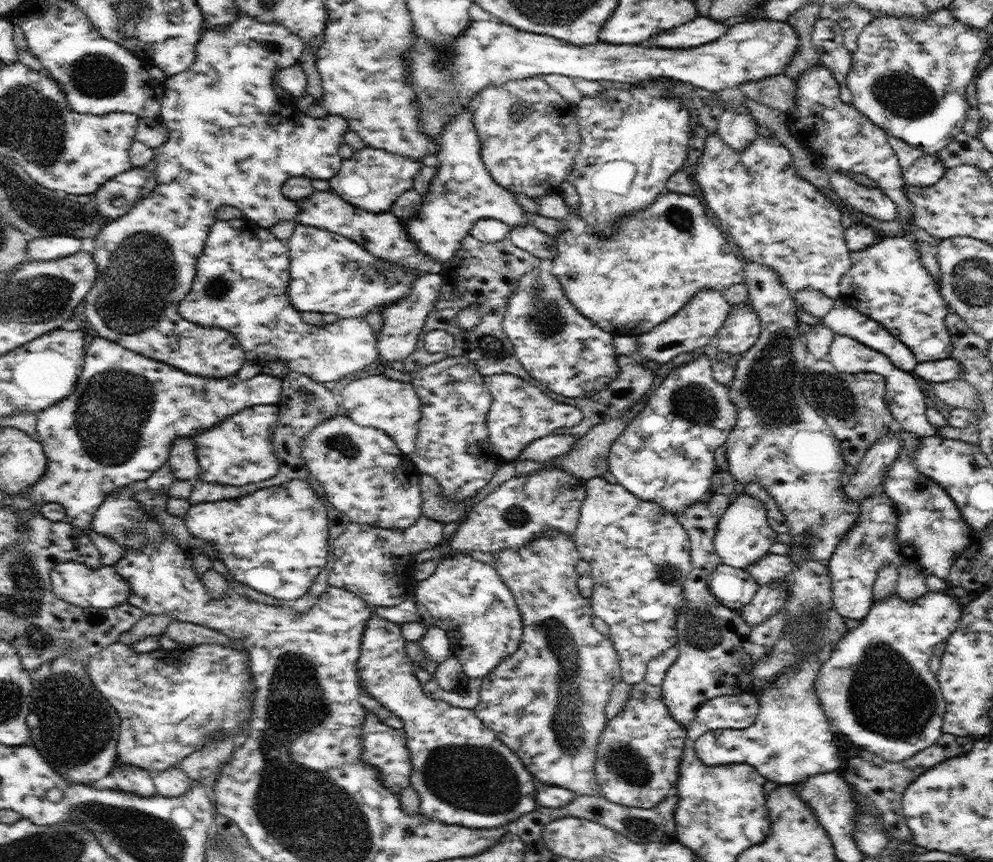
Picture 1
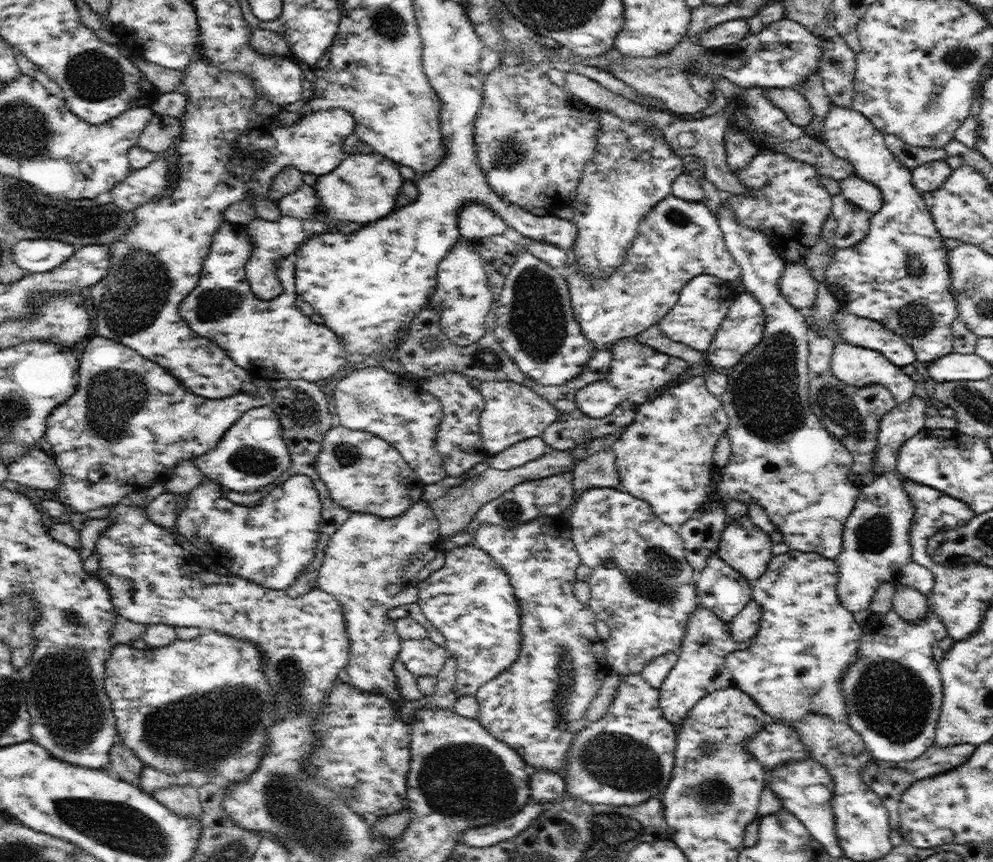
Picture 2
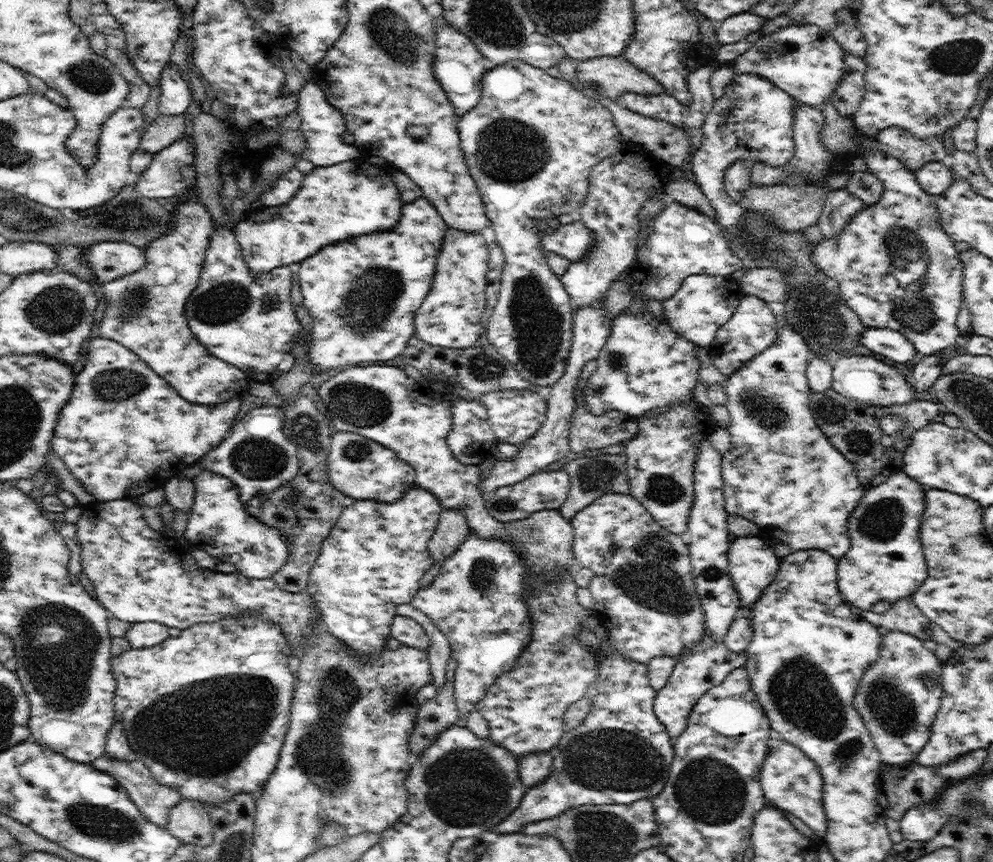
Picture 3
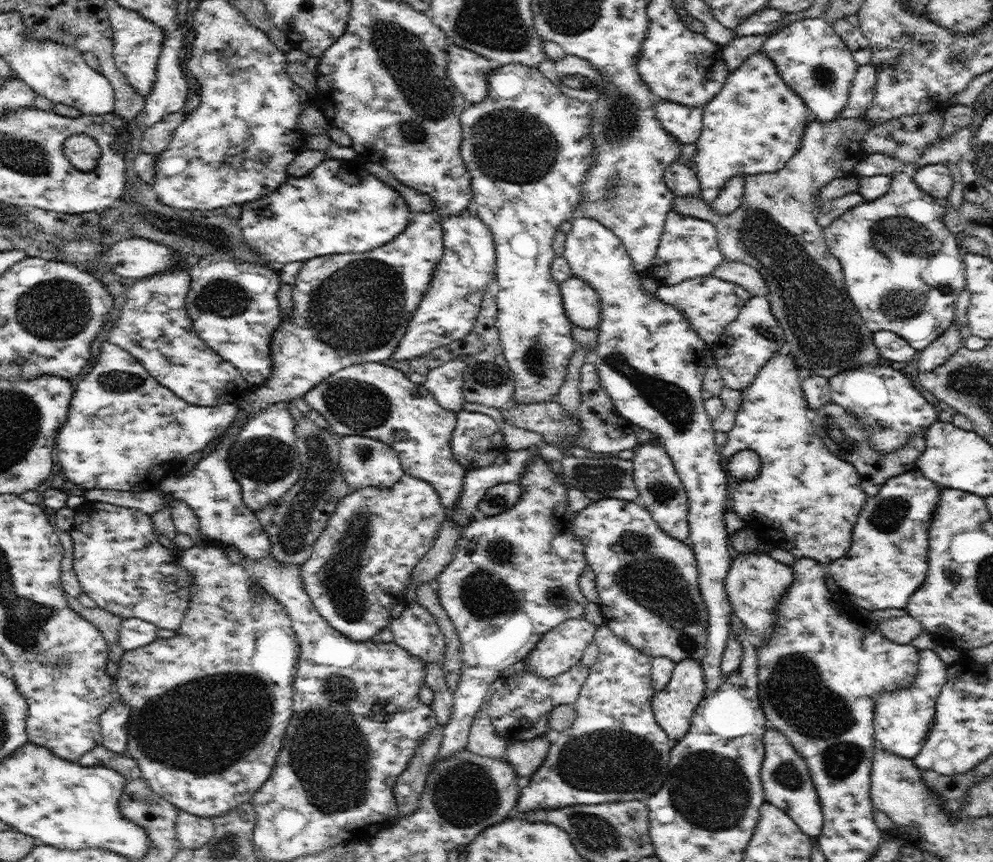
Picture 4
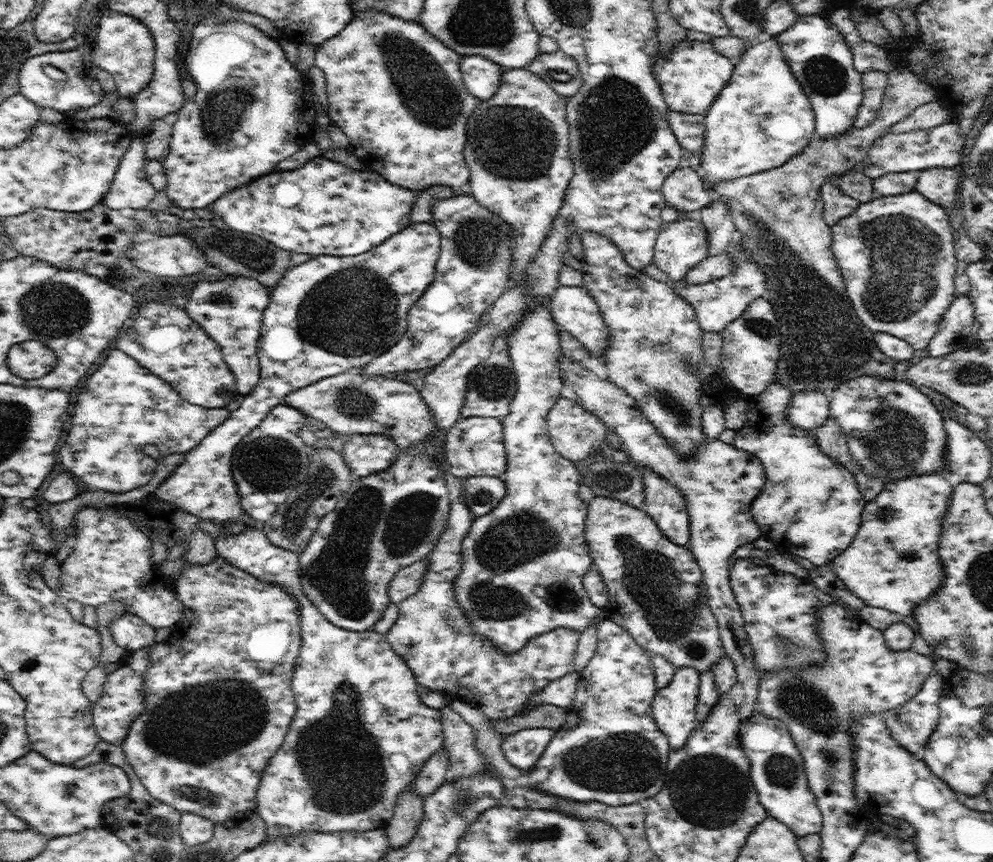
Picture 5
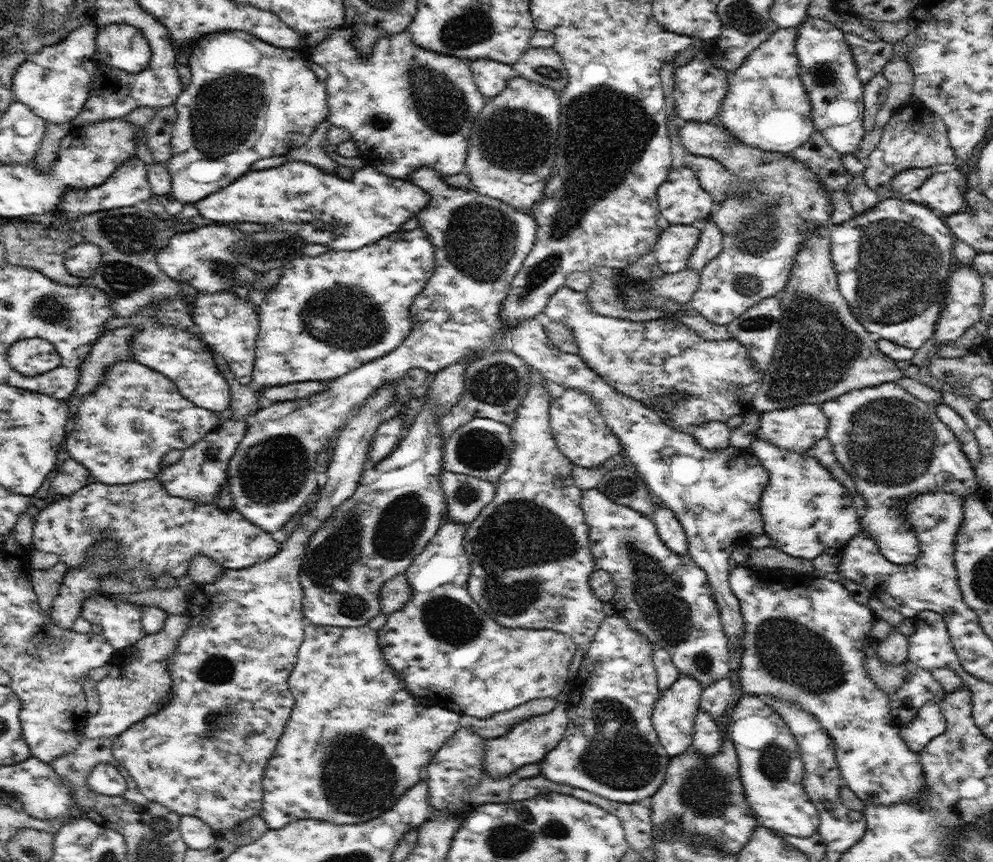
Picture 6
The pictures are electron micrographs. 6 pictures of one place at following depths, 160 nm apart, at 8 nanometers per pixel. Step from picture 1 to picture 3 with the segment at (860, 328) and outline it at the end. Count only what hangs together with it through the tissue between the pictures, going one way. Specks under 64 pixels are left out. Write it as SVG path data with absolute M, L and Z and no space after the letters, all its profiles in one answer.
M868 328L862 334L862 346L872 352L882 354L897 363L906 363L914 358L917 350L912 342L896 330Z

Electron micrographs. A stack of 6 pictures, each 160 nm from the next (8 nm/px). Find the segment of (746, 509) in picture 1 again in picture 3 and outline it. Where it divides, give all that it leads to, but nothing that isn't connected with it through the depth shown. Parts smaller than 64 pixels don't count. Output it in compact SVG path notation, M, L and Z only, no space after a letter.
M761 536L732 537L729 546L732 582L739 592L741 608L750 609L774 580L780 558L774 553L772 545L766 544Z

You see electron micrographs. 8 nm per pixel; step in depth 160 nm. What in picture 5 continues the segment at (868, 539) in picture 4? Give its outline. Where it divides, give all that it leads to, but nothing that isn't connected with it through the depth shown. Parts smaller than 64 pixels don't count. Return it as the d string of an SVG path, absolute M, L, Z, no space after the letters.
M928 473L921 474L916 477L902 478L901 481L885 483L885 487L882 492L878 494L873 501L867 502L864 507L860 528L857 535L854 537L854 541L851 546L848 546L846 550L843 550L831 563L832 570L846 583L846 586L854 593L858 598L864 601L865 606L876 606L876 608L886 608L890 612L898 612L904 616L912 616L913 610L937 593L939 586L944 580L944 571L942 563L938 556L938 548L940 548L940 537L942 530L942 523L944 522L950 501L953 493L953 487L950 482L942 476L942 473Z

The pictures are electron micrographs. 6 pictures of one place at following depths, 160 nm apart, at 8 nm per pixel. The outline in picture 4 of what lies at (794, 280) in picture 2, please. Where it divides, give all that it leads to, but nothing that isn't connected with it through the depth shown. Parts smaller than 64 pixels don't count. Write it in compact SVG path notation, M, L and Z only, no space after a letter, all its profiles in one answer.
M725 258L722 265L718 265L716 271L712 272L710 277L722 282L727 281L728 283L740 285L742 289L746 289L753 296L766 296L766 293L768 293L766 280L760 276L758 270L743 262L736 262Z

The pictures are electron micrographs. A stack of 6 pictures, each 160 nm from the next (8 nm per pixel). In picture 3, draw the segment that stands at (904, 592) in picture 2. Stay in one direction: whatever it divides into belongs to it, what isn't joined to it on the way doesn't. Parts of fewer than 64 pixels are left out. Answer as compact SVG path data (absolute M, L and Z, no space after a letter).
M912 597L899 598L891 603L890 608L884 614L862 612L864 620L875 624L886 631L900 631L913 634L919 639L934 640L937 644L946 644L953 651L966 645L953 639L939 624L933 623L914 604Z

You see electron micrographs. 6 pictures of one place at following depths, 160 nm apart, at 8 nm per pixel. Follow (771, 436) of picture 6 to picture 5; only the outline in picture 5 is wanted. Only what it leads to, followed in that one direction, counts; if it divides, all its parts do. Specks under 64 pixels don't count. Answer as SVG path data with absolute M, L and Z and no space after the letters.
M824 391L794 393L786 409L787 419L799 429L816 430L828 417L830 398Z

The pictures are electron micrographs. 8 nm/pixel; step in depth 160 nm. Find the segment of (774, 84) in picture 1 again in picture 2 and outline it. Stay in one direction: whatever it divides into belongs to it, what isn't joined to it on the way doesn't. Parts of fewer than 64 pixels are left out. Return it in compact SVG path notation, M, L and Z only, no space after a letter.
M769 88L765 90L765 94L796 126L805 127L812 122L812 107L798 89Z

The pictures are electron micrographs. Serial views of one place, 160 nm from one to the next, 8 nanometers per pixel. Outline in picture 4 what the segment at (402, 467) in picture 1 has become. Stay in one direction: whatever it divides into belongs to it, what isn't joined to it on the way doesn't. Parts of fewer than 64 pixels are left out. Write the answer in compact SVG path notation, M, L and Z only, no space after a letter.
M343 435L339 437L339 465L345 481L351 491L360 490L367 486L390 488L405 474L401 460L396 451L376 438L358 435Z

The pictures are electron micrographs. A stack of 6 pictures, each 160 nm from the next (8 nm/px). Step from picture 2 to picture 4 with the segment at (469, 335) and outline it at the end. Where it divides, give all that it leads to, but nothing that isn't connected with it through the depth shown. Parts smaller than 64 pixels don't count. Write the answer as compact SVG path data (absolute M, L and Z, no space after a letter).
M471 209L441 217L440 222L443 226L443 255L424 299L414 311L405 336L392 355L391 359L396 361L420 358L436 347L468 336L480 312L486 288L496 276L494 239L485 222Z

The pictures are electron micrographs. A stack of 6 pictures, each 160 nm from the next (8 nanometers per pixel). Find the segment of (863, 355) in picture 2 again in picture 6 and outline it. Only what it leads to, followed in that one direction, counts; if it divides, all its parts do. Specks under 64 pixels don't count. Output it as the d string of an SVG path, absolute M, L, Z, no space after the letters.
M883 382L878 386L849 390L820 406L829 420L826 437L830 439L837 461L852 477L865 500L861 510L861 530L873 538L886 560L897 565L913 563L919 557L920 548L917 534L914 534L903 514L905 500L920 493L938 491L957 494L963 500L966 495L977 494L975 469L964 454L960 441L949 426L938 418L932 407L912 396L897 382Z

